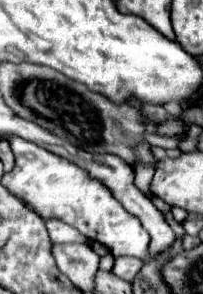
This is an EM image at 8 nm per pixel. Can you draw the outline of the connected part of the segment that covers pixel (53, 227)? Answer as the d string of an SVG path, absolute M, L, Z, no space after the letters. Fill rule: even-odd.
M48 218L44 222L46 222L46 230L50 234L50 240L54 244L58 244L58 242L88 242L76 228L68 226L66 222L62 222L58 218Z

